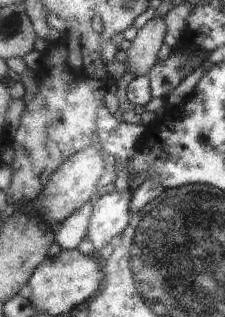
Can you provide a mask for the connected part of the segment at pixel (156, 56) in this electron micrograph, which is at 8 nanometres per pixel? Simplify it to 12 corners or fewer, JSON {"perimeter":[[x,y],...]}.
{"perimeter":[[153,18],[121,57],[119,80],[150,74],[160,62],[168,24]]}

